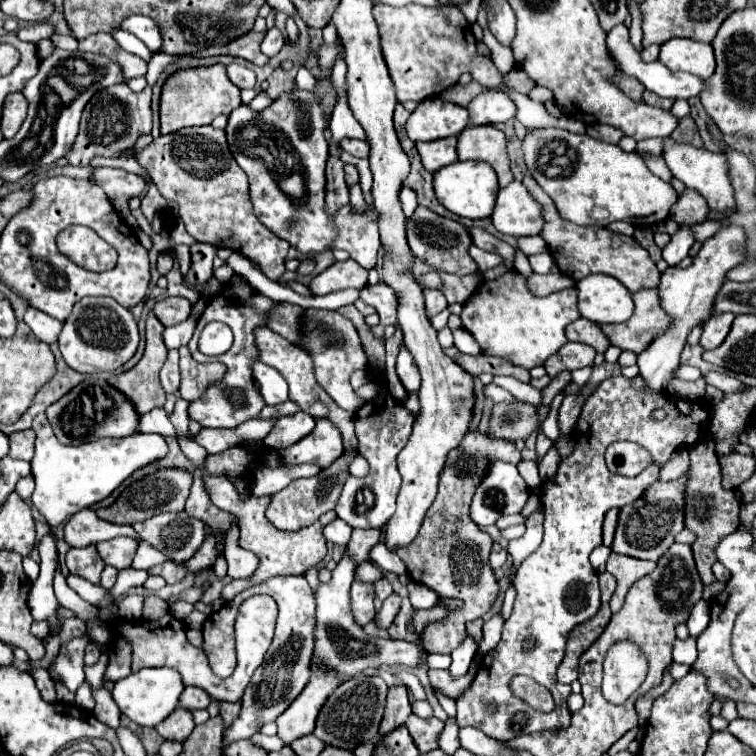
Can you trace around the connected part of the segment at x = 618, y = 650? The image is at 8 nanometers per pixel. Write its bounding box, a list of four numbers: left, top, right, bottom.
[602,641,646,703]

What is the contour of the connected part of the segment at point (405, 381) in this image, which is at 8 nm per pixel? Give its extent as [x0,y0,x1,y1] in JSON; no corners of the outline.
[396,347,420,395]

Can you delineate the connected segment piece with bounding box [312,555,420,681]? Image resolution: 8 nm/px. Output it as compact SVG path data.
M342 557L342 561L334 567L332 579L328 583L320 583L314 591L316 597L316 629L314 629L314 653L312 665L324 671L332 671L338 681L348 681L354 675L362 673L368 667L382 665L408 665L416 667L420 661L420 647L408 641L392 641L384 637L370 637L356 623L350 611L350 585L354 581L354 561L350 557Z

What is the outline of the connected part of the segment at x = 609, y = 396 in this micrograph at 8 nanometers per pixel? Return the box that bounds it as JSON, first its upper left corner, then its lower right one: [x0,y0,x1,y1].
[456,375,712,739]

